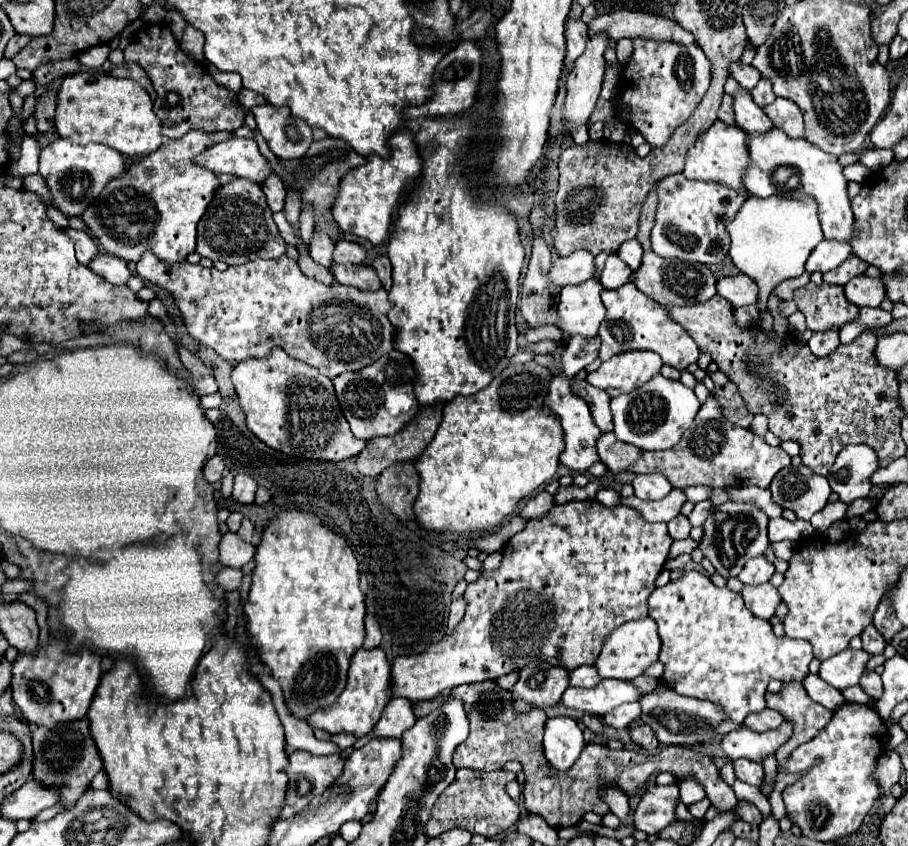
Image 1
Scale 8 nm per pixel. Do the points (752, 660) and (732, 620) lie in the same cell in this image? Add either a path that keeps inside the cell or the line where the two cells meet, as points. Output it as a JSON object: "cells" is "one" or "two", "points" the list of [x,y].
{"cells":"one","points":[[752,635]]}

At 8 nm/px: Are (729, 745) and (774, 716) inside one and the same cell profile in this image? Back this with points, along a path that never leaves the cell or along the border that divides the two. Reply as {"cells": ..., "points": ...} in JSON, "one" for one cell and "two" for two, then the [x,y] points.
{"cells":"two","points":[[744,724],[749,729],[751,729],[751,731],[756,731],[757,733],[766,733],[771,732],[773,729],[778,729],[786,720]]}

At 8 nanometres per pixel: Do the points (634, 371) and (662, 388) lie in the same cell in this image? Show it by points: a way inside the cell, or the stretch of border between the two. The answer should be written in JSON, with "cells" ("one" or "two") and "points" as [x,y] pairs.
{"cells":"two","points":[[612,398],[619,397],[619,395],[635,392],[635,389],[642,388],[642,386],[646,385],[653,377],[655,377],[655,375],[660,374]]}

